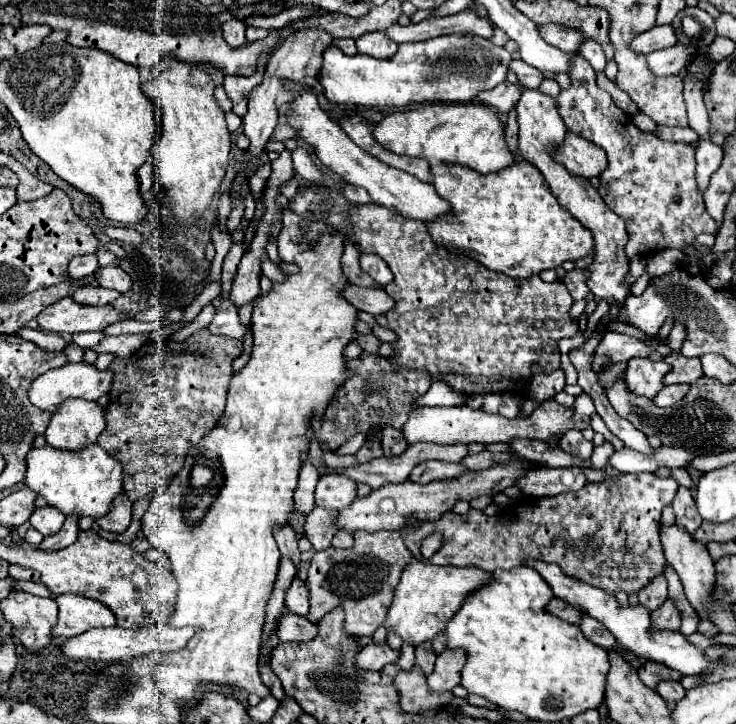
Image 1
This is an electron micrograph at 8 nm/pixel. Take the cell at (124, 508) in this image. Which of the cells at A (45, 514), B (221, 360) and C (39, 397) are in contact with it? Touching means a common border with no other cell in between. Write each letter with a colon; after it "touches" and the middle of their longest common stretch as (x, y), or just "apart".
A: apart
B: touches (127, 496)
C: apart

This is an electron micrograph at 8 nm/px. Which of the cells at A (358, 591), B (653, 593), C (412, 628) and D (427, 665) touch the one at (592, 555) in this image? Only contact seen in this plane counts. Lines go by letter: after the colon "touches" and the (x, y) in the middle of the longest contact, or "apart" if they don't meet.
A: touches (406, 545)
B: touches (649, 582)
C: touches (459, 566)
D: apart

